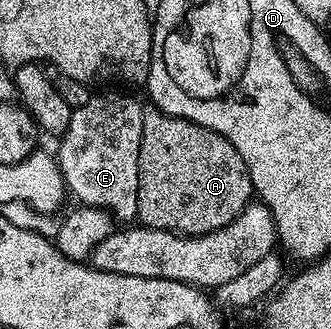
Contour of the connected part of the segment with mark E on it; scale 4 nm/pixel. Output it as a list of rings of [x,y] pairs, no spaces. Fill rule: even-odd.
[[[111,91],[109,95],[94,96],[83,107],[72,110],[69,127],[63,133],[57,152],[59,169],[66,181],[68,192],[77,197],[80,204],[106,209],[118,222],[132,222],[137,216],[137,191],[140,185],[140,147],[141,134],[146,113],[135,98]]]

